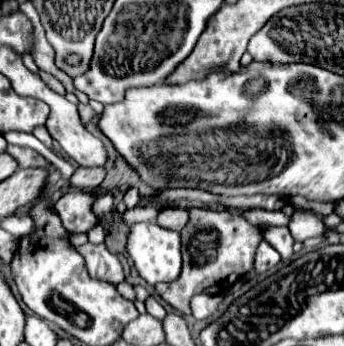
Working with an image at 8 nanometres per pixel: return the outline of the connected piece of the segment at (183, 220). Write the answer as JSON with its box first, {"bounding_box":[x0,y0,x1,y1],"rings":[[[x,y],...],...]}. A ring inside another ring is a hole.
{"bounding_box":[157,207,189,231],"rings":[[[167,207],[159,213],[157,225],[171,229],[171,231],[181,231],[189,221],[189,211],[183,207]]]}

